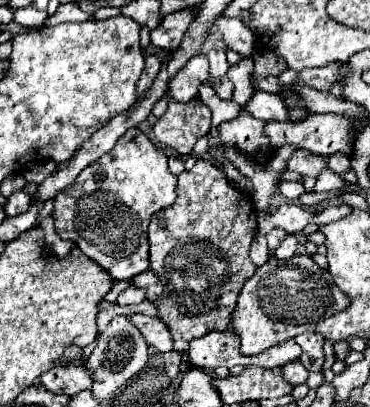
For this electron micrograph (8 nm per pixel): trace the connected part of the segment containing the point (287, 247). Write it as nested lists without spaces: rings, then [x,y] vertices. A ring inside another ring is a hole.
[[[288,235],[288,237],[278,245],[278,249],[274,251],[274,255],[276,255],[278,259],[288,259],[288,257],[292,257],[292,255],[296,253],[296,247],[298,247],[298,239],[296,239],[294,235]]]

